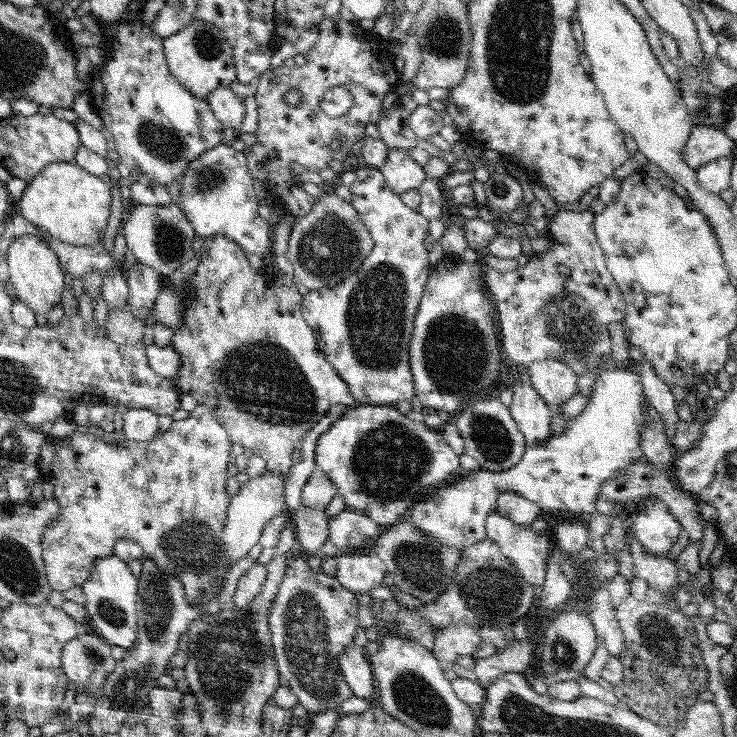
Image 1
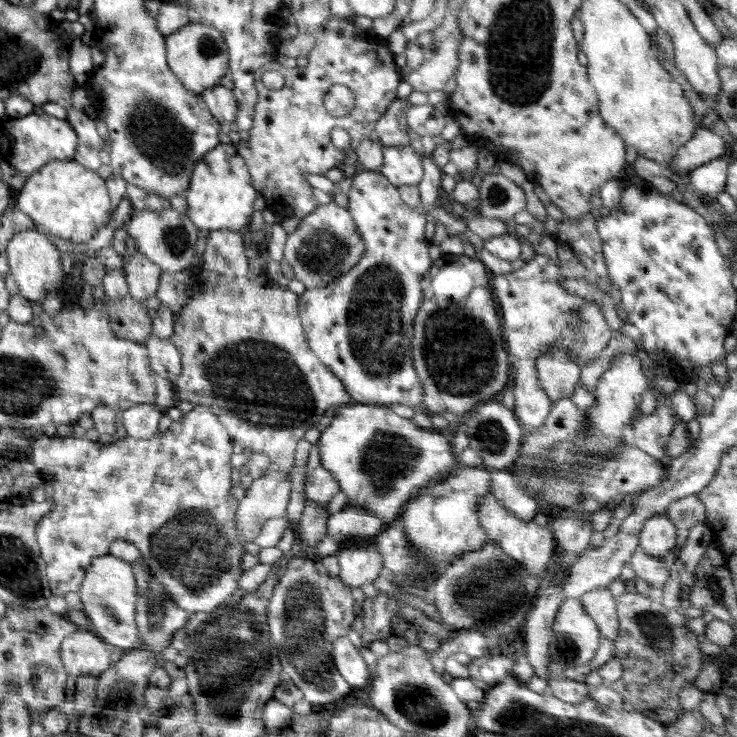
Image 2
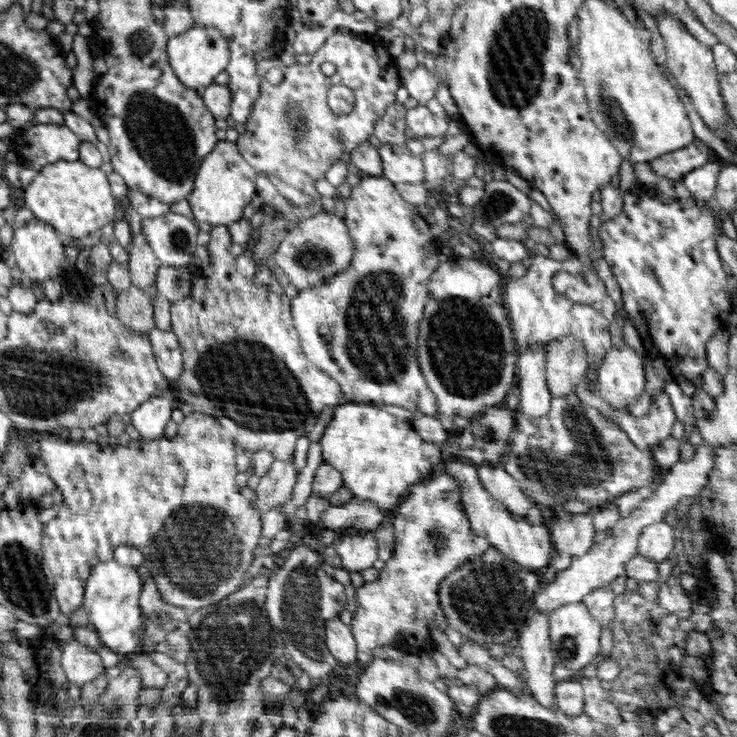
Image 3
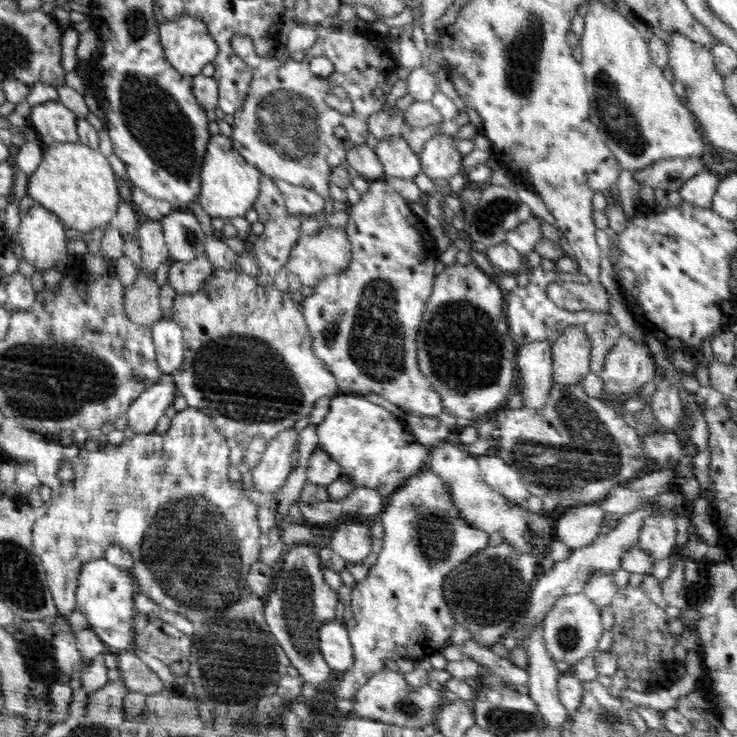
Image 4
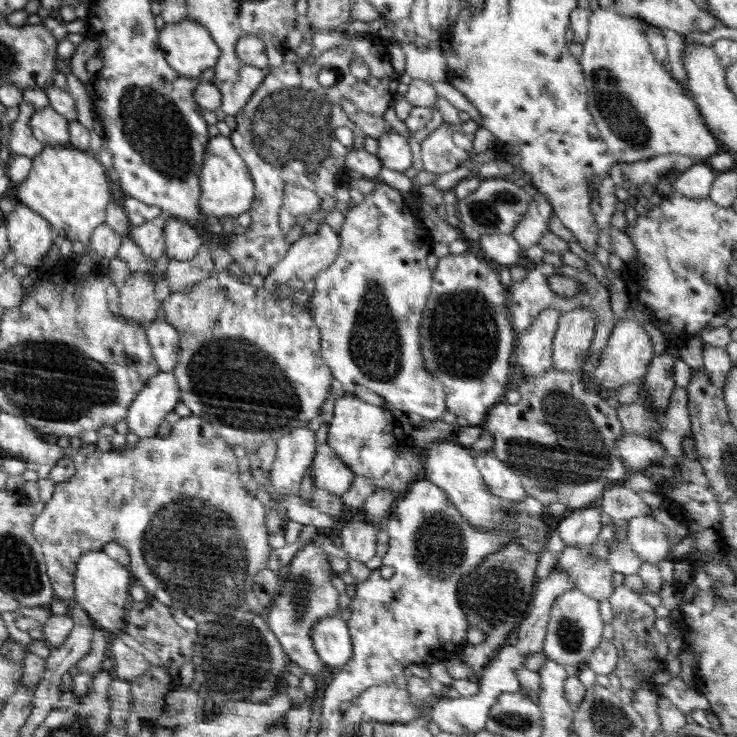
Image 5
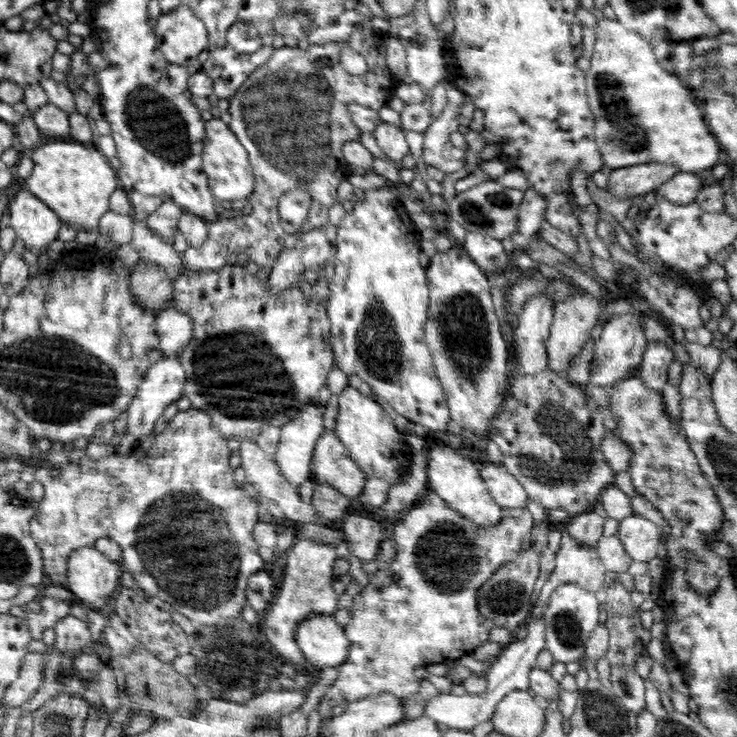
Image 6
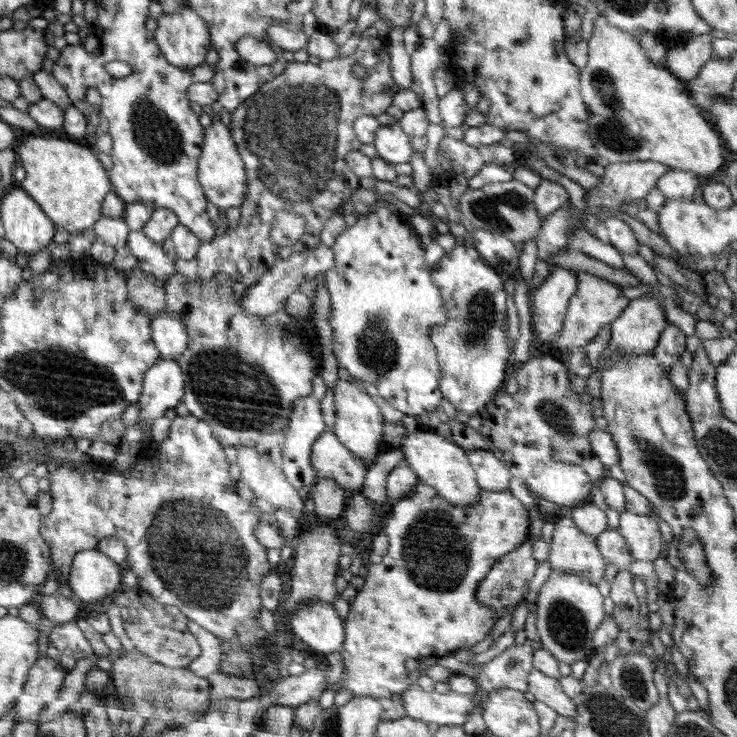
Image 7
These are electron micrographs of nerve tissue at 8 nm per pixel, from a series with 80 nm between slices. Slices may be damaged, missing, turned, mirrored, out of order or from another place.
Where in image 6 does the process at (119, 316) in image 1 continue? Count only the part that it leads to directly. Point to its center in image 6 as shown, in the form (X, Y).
(151, 288)

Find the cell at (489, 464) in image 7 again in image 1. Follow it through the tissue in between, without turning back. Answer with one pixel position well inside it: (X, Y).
(516, 508)

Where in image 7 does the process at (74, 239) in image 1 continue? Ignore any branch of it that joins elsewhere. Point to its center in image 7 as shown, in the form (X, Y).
(70, 182)

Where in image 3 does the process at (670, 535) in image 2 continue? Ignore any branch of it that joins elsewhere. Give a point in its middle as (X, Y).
(656, 542)

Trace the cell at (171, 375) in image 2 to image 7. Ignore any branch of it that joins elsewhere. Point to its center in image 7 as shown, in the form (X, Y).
(169, 336)

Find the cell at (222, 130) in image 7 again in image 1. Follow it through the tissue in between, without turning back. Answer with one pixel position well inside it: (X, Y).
(218, 195)

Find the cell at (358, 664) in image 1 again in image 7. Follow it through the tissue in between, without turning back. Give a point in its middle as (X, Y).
(321, 630)

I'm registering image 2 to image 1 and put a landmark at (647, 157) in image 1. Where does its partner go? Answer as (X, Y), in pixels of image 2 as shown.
(647, 157)

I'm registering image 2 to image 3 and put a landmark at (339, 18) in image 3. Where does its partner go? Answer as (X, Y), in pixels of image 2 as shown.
(339, 20)

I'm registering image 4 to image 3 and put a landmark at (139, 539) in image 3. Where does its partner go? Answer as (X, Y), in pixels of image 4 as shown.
(131, 539)

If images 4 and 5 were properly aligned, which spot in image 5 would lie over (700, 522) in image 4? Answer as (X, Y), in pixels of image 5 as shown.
(692, 525)

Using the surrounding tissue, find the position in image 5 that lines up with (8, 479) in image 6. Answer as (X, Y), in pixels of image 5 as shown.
(16, 477)

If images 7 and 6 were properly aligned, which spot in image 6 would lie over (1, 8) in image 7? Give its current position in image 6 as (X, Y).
(4, 10)

